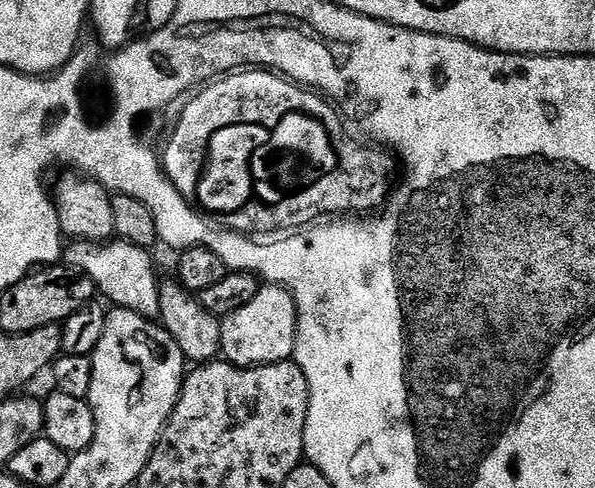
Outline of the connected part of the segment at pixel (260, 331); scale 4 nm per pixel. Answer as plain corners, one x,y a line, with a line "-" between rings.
277,285
259,286
248,305
240,305
222,319
222,349
225,362
235,367
260,367
264,363
285,363
293,356
298,314
289,291

